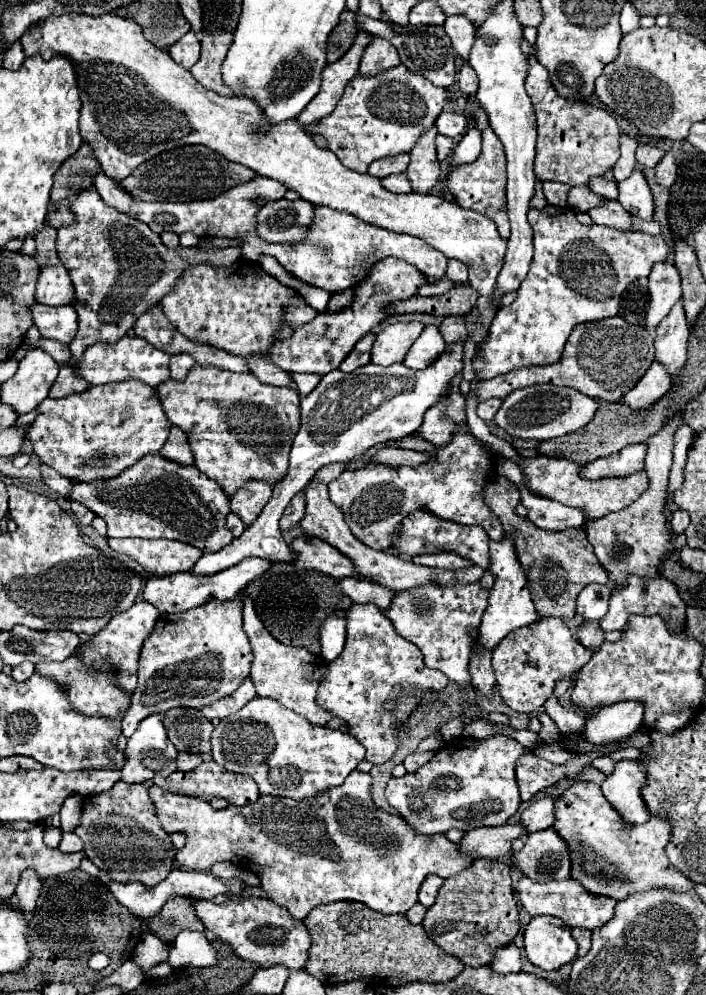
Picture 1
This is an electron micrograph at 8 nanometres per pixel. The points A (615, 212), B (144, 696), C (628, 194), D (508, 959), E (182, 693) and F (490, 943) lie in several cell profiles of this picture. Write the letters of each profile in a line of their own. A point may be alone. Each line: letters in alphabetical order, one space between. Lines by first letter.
A
B E
C
D
F

